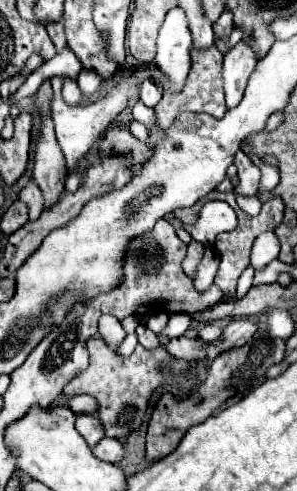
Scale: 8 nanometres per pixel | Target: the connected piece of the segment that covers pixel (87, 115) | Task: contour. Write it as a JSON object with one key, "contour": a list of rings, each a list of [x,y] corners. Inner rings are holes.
{"contour":[[[155,67],[155,69],[137,69],[135,75],[123,83],[119,83],[111,93],[107,93],[105,97],[101,97],[97,103],[89,103],[85,107],[71,107],[63,101],[61,97],[61,79],[59,77],[53,77],[51,79],[51,85],[53,85],[53,91],[55,91],[55,97],[53,97],[53,105],[51,105],[51,117],[53,117],[53,123],[55,123],[55,133],[57,133],[57,141],[59,141],[59,147],[67,159],[67,169],[73,171],[77,167],[77,161],[79,157],[83,157],[89,147],[93,145],[93,141],[103,133],[103,129],[127,107],[127,91],[129,87],[133,87],[135,83],[141,83],[145,77],[155,77],[163,83],[163,75],[161,71]]]}

